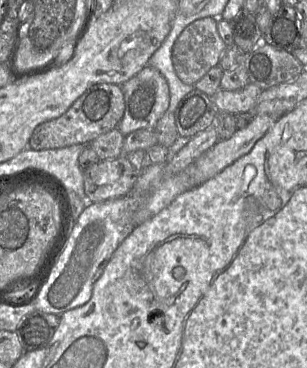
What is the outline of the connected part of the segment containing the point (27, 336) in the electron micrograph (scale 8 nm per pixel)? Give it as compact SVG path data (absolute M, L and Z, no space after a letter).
M42 311L27 315L16 330L24 352L45 346L52 338L60 322L60 316Z

